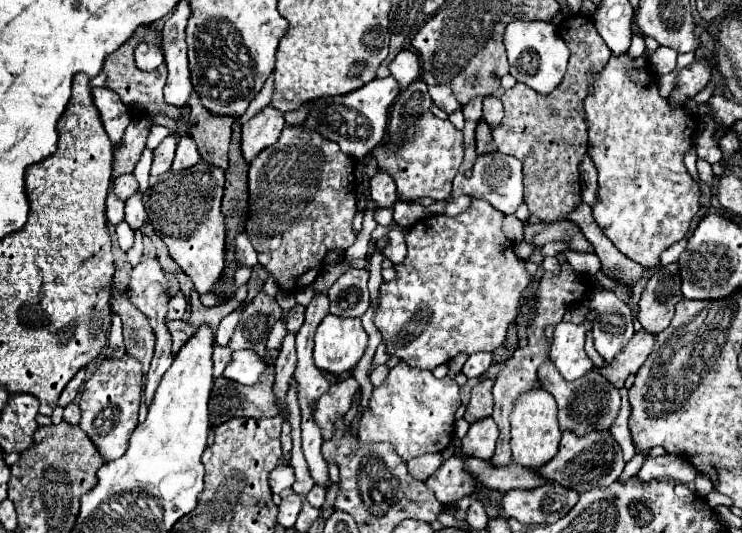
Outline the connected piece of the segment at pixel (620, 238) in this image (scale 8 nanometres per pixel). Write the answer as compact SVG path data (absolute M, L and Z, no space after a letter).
M619 55L619 57L611 57L609 63L605 65L605 69L601 73L597 73L593 77L593 89L595 93L589 95L585 99L585 115L587 115L587 125L589 125L589 155L597 167L599 173L599 189L597 189L597 201L591 205L593 209L593 219L597 221L597 225L601 227L601 231L609 237L609 241L617 247L619 253L623 253L625 257L629 257L631 261L639 263L643 269L653 269L661 263L661 253L665 249L669 249L673 243L685 239L689 227L691 227L691 219L695 217L695 213L699 211L699 185L697 181L687 173L685 165L683 165L683 155L693 149L693 133L699 125L699 119L687 115L683 109L669 109L667 99L663 99L657 91L657 77L653 79L651 73L651 65L647 59L639 57L639 59L629 59L627 55Z

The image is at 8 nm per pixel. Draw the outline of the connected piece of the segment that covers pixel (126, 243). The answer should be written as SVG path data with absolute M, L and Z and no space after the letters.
M125 221L117 225L115 233L117 233L117 241L119 241L119 247L121 247L121 251L127 251L127 249L131 249L131 247L133 247L133 241L135 241L135 237L133 237L133 231L129 231L129 225L127 225Z

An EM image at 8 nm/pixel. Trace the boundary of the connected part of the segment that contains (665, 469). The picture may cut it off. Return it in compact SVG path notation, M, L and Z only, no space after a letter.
M663 455L663 457L647 457L641 469L637 471L639 481L647 483L651 479L665 479L673 477L681 483L691 483L695 479L695 467L685 459L677 455Z

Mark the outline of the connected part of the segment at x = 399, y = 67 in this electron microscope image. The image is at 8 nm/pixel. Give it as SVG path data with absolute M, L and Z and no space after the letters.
M401 51L389 63L389 71L399 81L401 87L407 87L411 81L415 81L417 77L421 77L421 61L419 61L417 53L413 53L413 51Z

